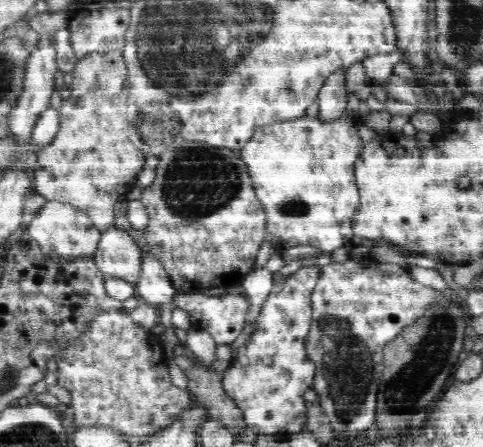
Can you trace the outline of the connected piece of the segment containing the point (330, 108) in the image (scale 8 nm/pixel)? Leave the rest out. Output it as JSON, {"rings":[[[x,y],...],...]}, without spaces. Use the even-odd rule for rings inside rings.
{"rings":[[[346,69],[330,74],[330,77],[321,83],[317,103],[318,116],[324,122],[334,122],[345,115],[348,98],[345,83]]]}

